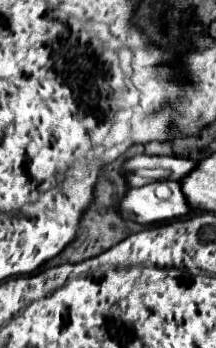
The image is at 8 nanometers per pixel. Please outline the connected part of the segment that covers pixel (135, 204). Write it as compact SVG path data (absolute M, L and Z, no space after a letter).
M152 182L142 188L130 188L120 204L120 212L126 220L140 224L166 222L172 218L188 216L194 208L188 204L180 182Z

